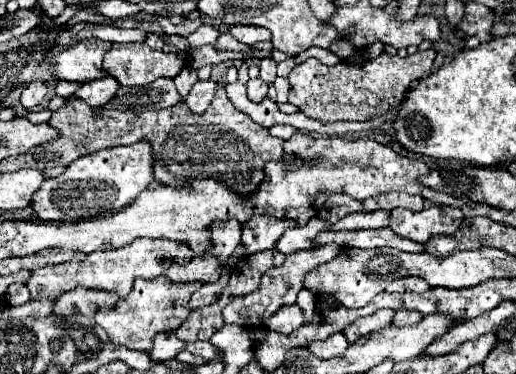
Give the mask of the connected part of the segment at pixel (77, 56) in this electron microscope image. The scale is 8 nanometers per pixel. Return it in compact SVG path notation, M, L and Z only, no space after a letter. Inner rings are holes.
M95 37L83 39L57 55L57 61L51 67L53 77L77 83L105 77L107 73L103 73L101 61L109 49L109 41L99 41Z

